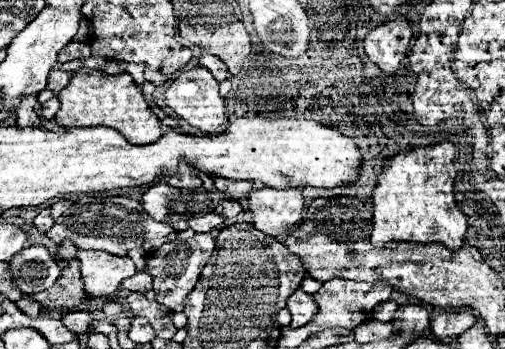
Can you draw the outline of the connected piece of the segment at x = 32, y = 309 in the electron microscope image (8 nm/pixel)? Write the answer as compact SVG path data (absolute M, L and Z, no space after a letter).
M23 295L23 297L17 301L17 307L19 307L23 313L27 313L29 317L37 317L37 315L41 313L41 305L39 305L33 297L29 297L29 295Z

